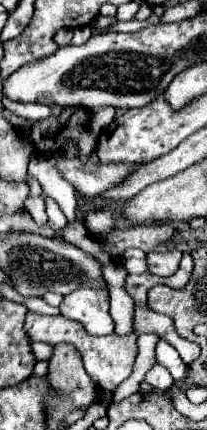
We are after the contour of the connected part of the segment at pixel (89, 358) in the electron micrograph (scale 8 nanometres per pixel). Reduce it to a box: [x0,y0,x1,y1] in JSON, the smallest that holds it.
[25,313,137,391]

